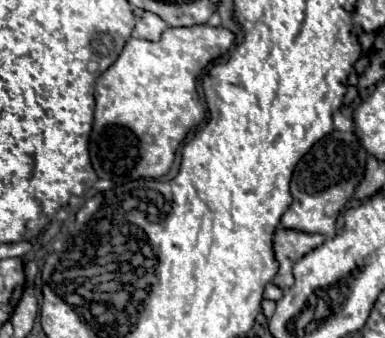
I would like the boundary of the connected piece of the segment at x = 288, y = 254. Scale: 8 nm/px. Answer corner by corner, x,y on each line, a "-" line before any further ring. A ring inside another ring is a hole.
278,229
274,235
274,255
278,261
278,273
274,277
274,283
278,287
290,287
294,283
292,277
292,265
310,253
312,249
320,247
324,243
324,235
308,235
300,231
290,229

